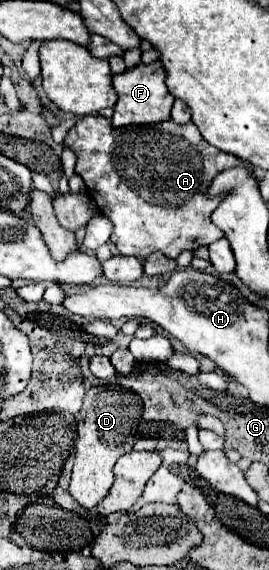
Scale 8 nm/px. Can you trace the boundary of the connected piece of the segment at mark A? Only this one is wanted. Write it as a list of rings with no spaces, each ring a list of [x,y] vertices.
[[[85,115],[67,131],[65,145],[71,147],[77,155],[75,173],[83,177],[87,193],[97,203],[99,211],[107,215],[115,225],[111,243],[119,249],[121,255],[135,255],[139,259],[145,259],[153,251],[177,259],[179,253],[185,249],[195,251],[201,245],[211,245],[213,241],[225,237],[225,233],[211,221],[211,213],[221,199],[207,197],[207,185],[213,183],[215,175],[229,167],[241,165],[253,171],[253,165],[249,161],[243,161],[209,145],[201,137],[197,125],[191,121],[185,125],[177,125],[169,119],[153,125],[129,125],[115,129],[111,121],[101,115]]]

